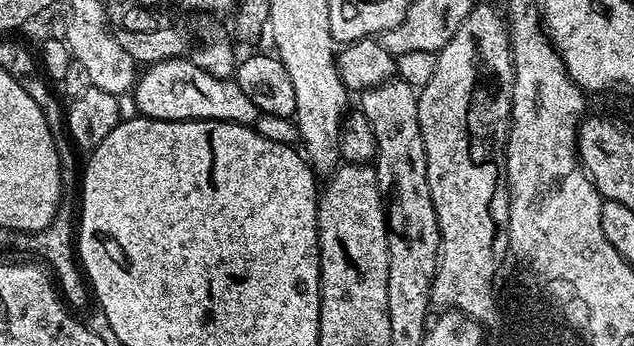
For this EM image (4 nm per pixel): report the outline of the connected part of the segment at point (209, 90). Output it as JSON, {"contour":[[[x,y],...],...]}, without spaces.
{"contour":[[[188,56],[160,61],[140,74],[132,92],[140,116],[153,121],[233,121],[253,127],[259,116],[255,103],[243,95],[236,80],[215,78]]]}

